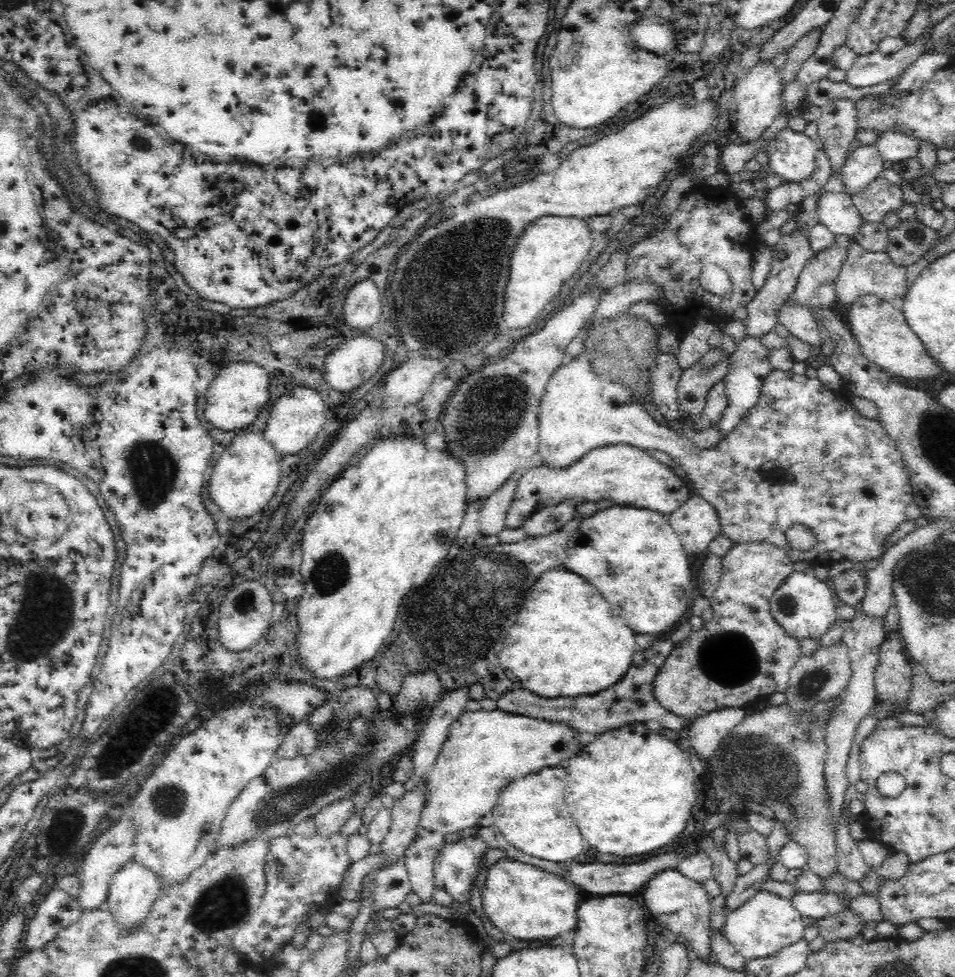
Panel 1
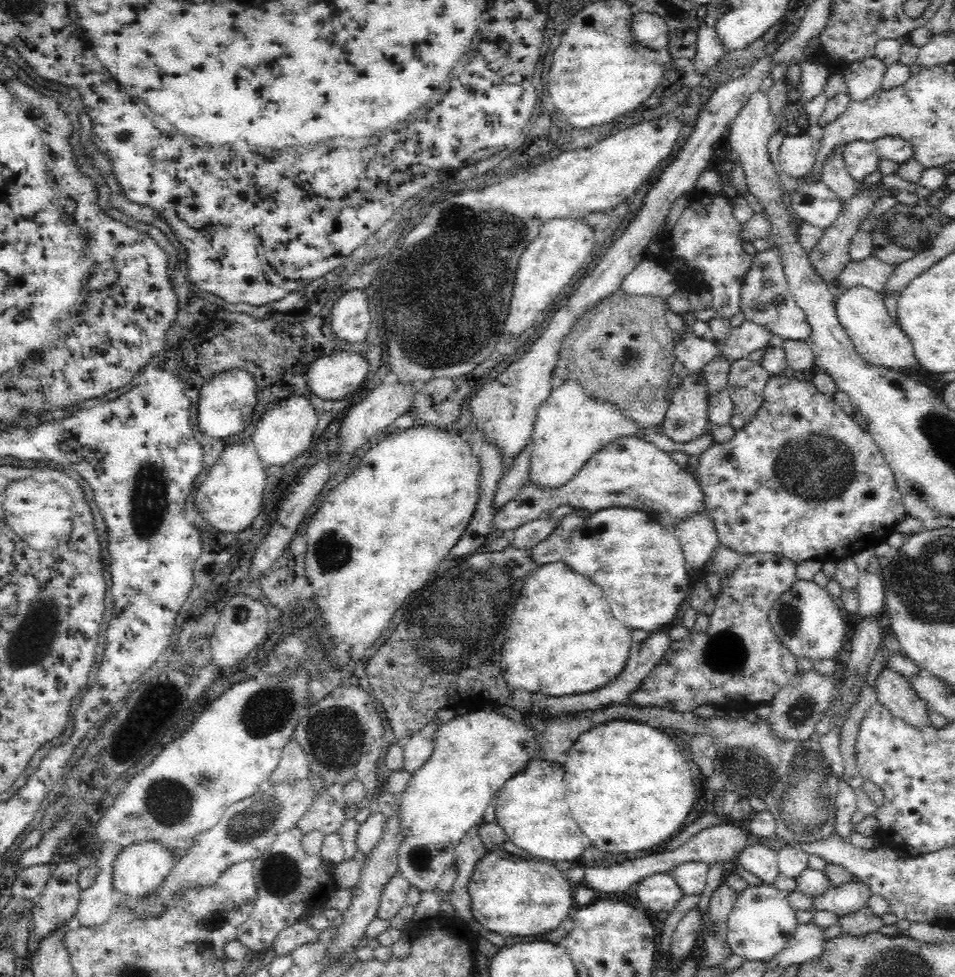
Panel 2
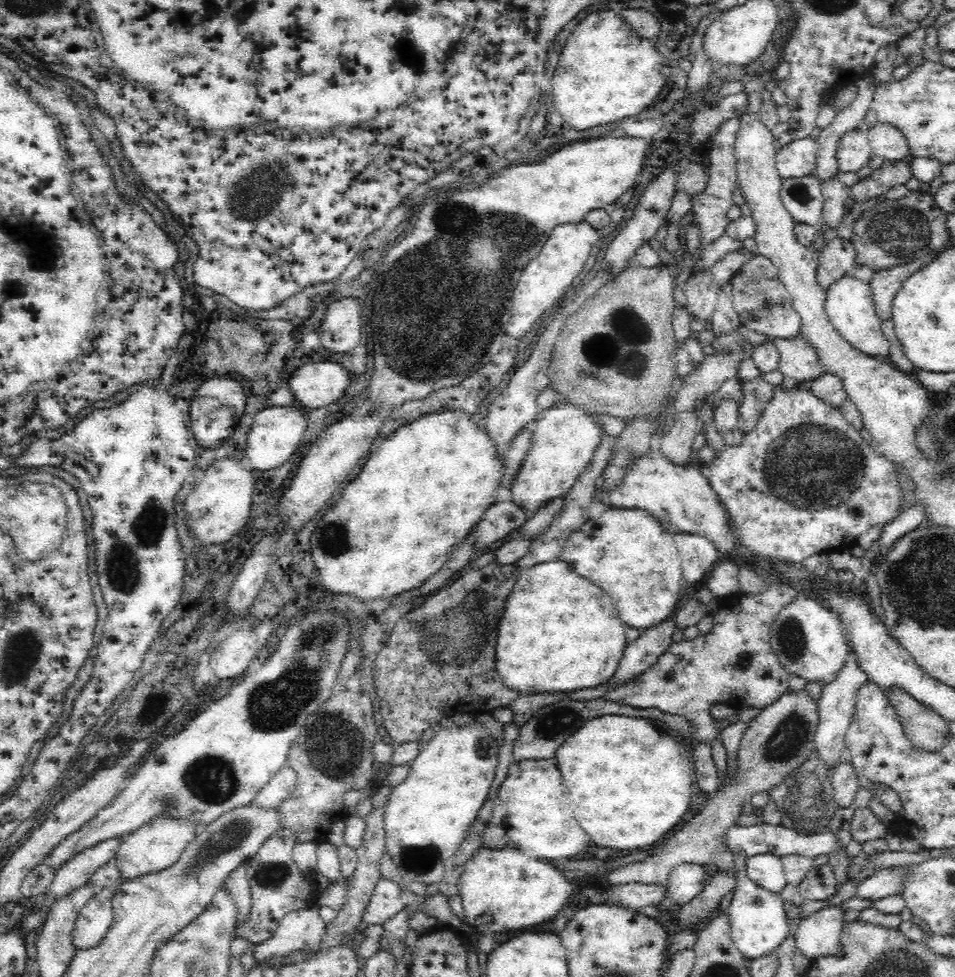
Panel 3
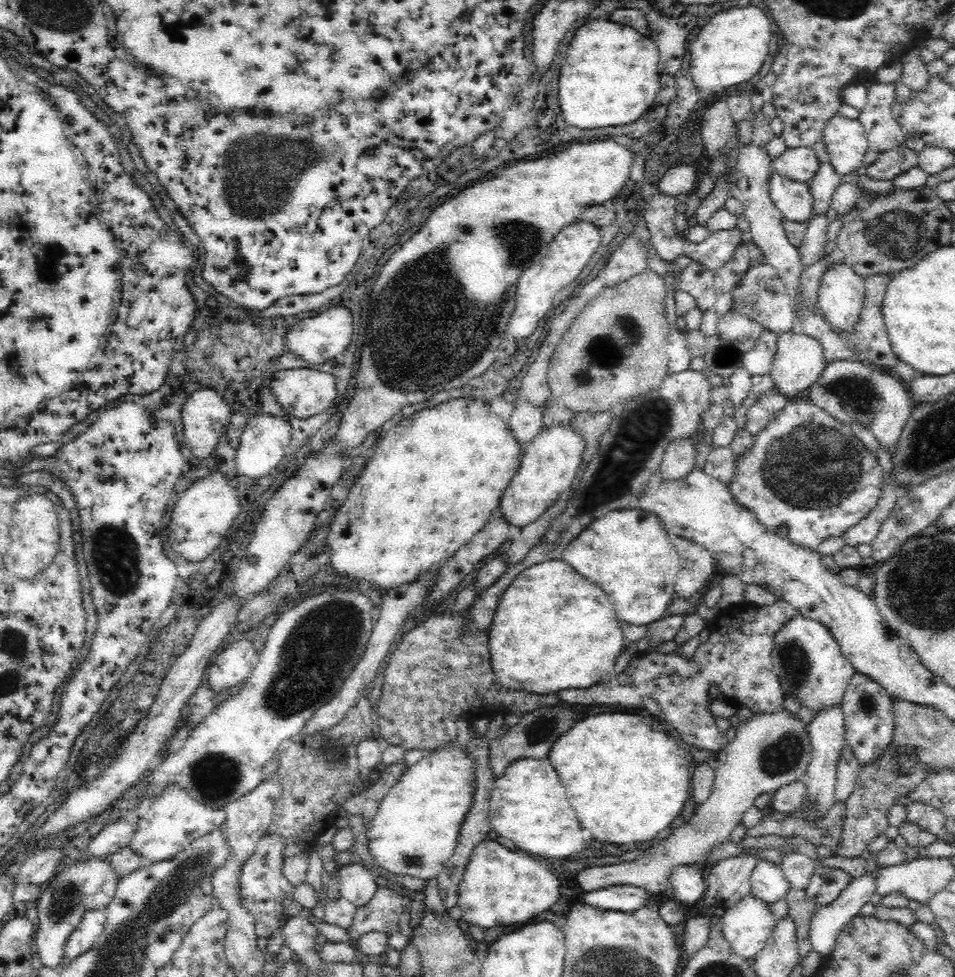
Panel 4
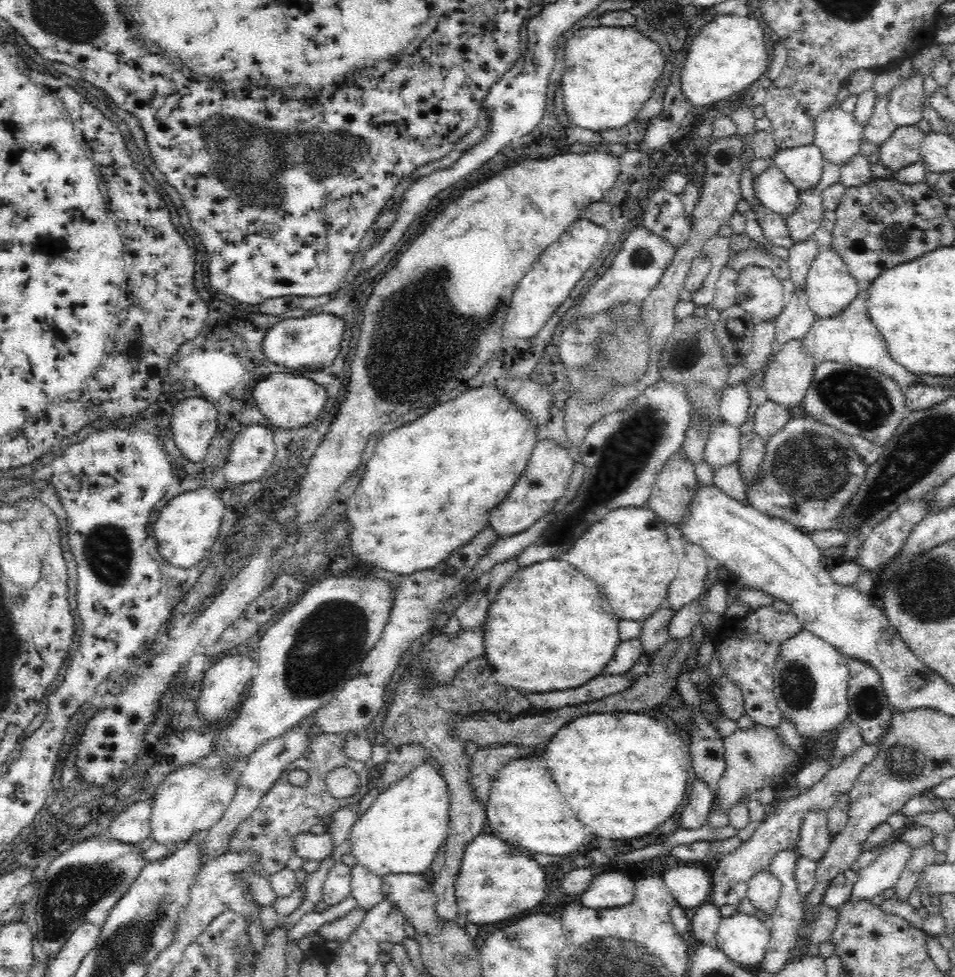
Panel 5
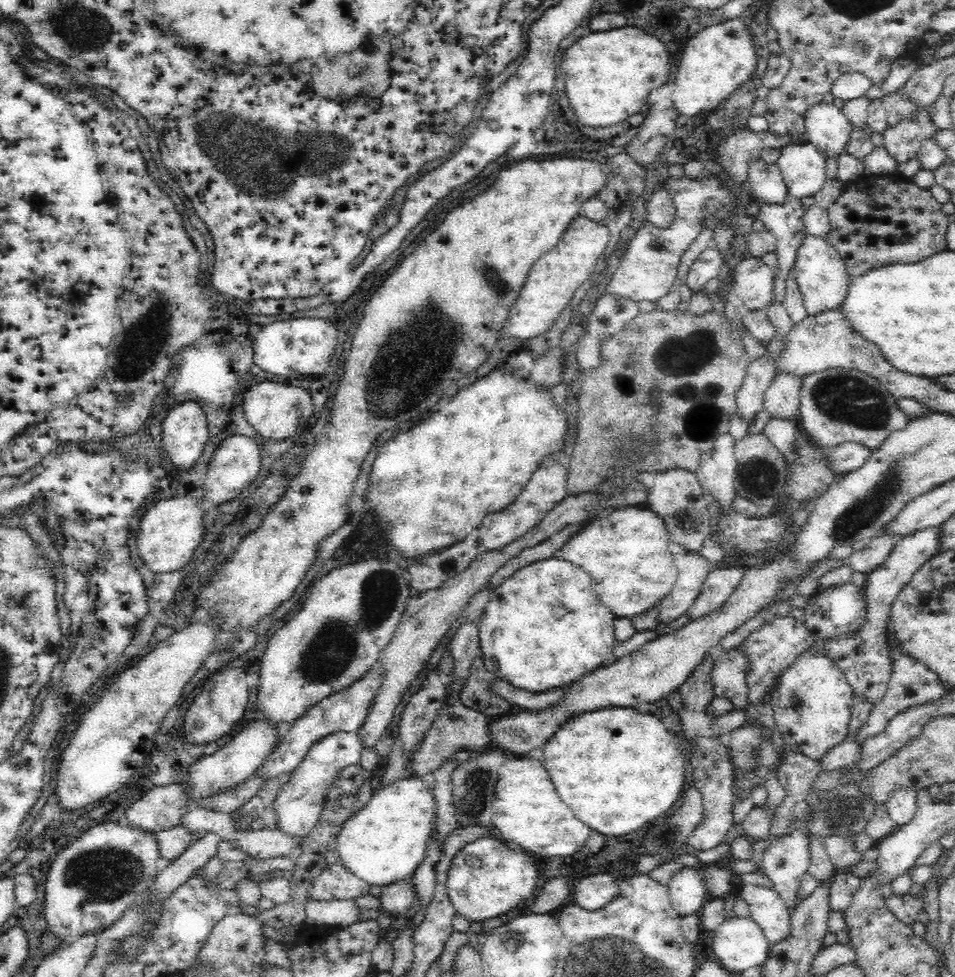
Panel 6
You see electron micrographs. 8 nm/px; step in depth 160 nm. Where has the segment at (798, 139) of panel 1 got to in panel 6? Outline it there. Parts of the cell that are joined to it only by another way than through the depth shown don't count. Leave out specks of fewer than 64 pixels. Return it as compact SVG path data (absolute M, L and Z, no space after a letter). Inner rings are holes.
M810 142L783 146L776 164L789 195L795 199L813 197L827 181L826 157Z

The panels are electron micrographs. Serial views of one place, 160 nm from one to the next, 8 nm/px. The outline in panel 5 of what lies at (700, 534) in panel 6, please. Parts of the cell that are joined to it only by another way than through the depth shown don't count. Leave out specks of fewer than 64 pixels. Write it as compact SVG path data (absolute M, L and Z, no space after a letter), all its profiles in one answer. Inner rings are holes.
M681 450L658 473L648 504L650 510L665 523L670 522L676 527L684 520L684 503L699 487L694 470L695 464Z

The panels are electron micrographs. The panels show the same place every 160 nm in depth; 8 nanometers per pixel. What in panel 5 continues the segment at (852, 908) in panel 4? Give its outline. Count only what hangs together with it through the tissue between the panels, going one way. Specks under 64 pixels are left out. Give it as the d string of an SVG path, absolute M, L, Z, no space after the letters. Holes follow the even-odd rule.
M899 840L889 842L890 845L880 852L870 866L857 873L856 884L846 903L870 902L877 894L896 884L908 860L909 846Z

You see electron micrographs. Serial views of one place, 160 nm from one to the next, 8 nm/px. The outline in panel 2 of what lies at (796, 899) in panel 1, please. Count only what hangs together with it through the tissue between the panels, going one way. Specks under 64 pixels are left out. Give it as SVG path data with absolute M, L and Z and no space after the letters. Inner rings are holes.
M850 882L839 886L831 887L828 892L812 898L812 910L814 912L830 912L834 916L844 917L860 911L866 907L866 902L872 894L868 886L862 882Z

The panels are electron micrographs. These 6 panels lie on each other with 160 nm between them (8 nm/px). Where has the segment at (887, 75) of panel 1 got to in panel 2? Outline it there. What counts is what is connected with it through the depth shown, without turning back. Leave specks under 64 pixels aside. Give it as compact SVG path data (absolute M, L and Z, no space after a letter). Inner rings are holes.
M875 55L846 64L843 76L850 100L864 100L880 91L880 82L888 67Z

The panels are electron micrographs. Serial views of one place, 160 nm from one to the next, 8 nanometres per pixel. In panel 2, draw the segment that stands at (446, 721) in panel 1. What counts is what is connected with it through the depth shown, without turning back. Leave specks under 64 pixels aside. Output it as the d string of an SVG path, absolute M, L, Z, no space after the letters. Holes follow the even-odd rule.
M438 718L432 720L422 730L412 734L404 747L403 770L411 775L430 760L430 754L434 750L436 731L440 726Z

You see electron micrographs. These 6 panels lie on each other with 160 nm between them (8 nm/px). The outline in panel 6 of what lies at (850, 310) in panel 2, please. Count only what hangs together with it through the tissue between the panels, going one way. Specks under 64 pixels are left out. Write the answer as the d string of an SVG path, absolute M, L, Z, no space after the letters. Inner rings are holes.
M808 234L798 248L796 262L793 266L803 298L803 305L808 315L812 316L821 312L840 309L840 304L848 296L847 264L844 263L843 257L826 238Z

